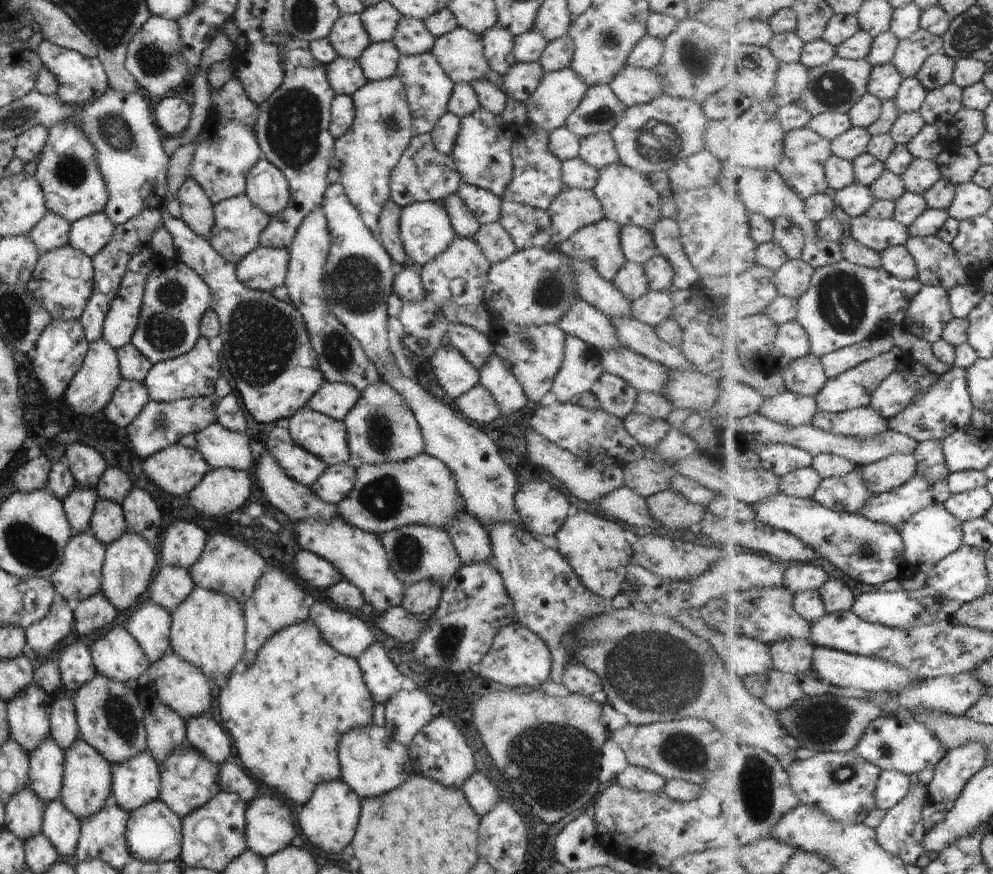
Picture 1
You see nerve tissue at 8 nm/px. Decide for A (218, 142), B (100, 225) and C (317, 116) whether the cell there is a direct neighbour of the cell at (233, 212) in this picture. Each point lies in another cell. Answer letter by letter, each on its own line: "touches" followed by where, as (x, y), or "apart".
A: touches (228, 197)
B: apart
C: touches (262, 229)

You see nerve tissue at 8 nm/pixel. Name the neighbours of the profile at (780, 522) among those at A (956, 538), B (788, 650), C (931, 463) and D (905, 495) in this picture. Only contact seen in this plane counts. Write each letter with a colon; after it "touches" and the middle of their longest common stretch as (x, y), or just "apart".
A: touches (904, 547)
B: apart
C: apart
D: touches (881, 522)

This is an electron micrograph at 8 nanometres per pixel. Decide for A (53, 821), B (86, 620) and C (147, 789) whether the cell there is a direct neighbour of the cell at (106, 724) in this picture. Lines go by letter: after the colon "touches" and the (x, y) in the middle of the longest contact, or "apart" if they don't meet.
A: apart
B: apart
C: touches (129, 758)

